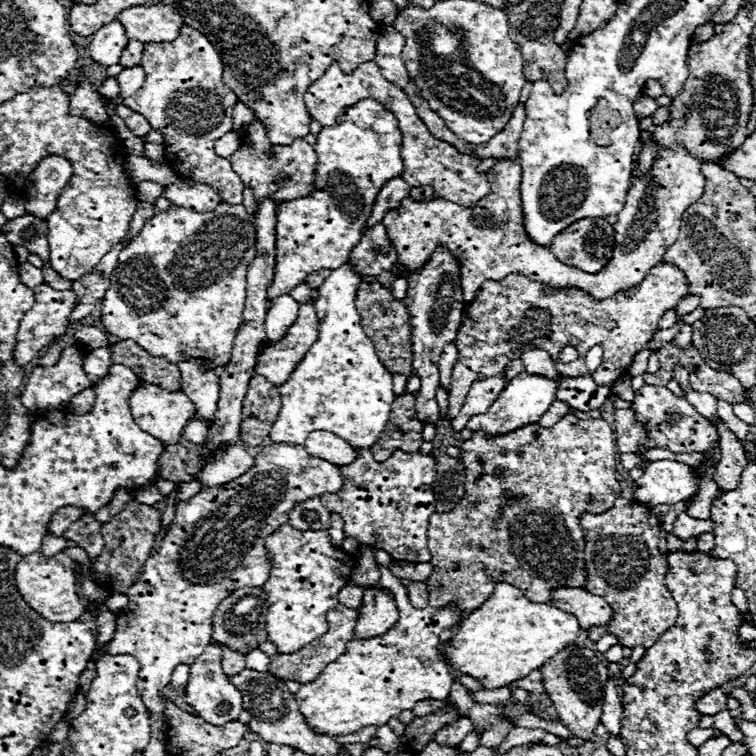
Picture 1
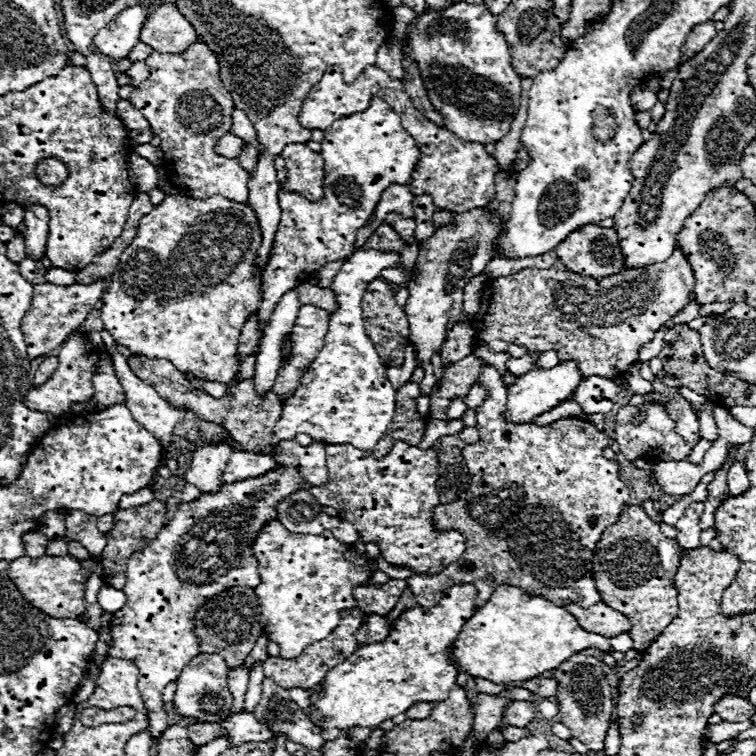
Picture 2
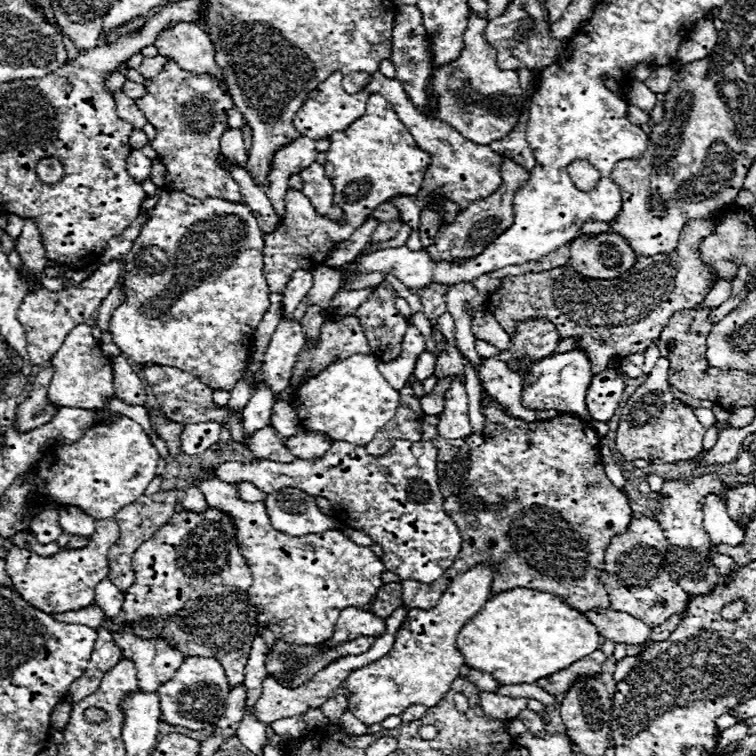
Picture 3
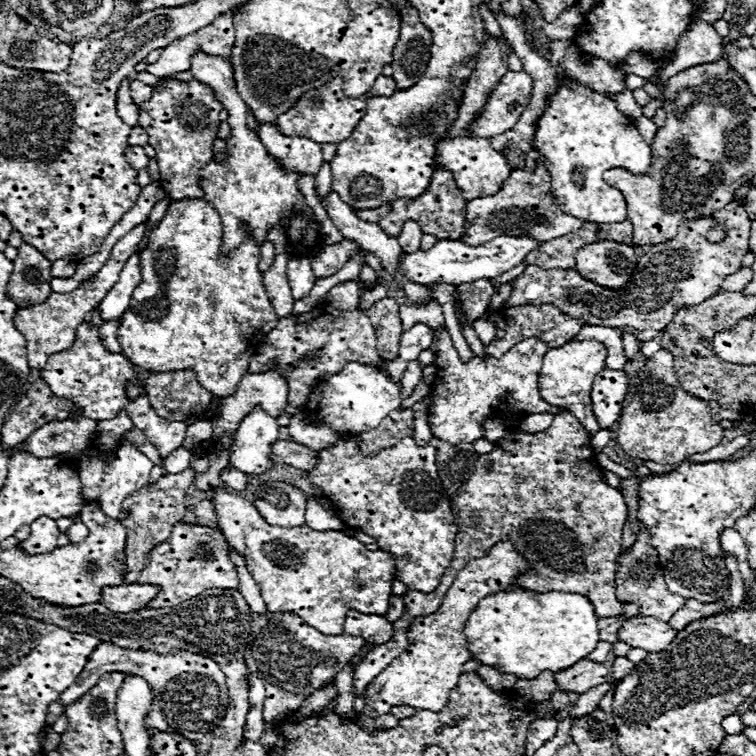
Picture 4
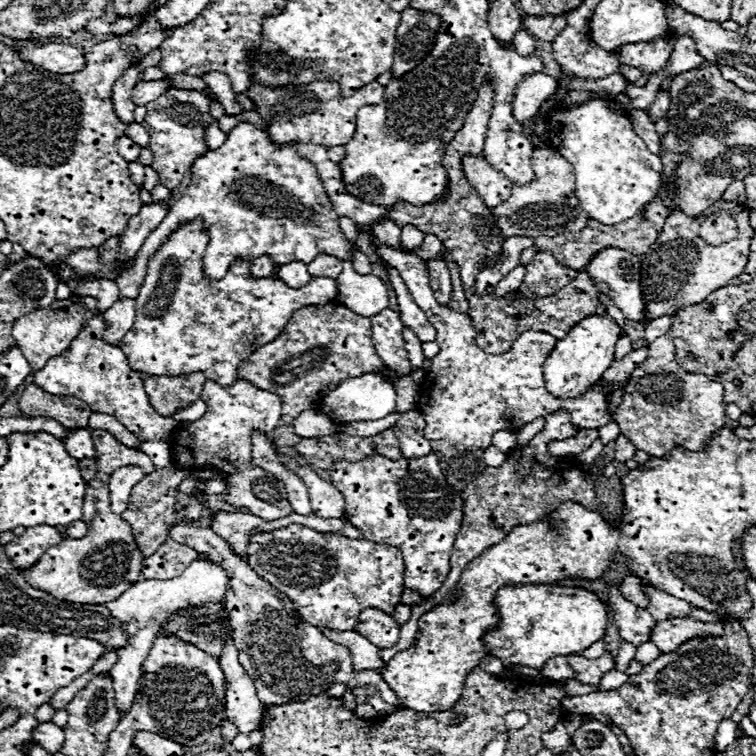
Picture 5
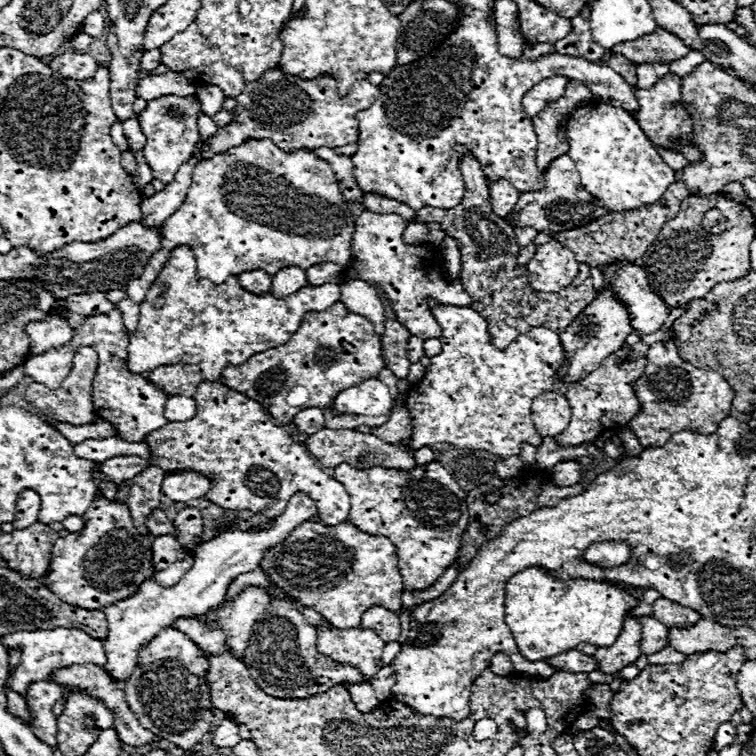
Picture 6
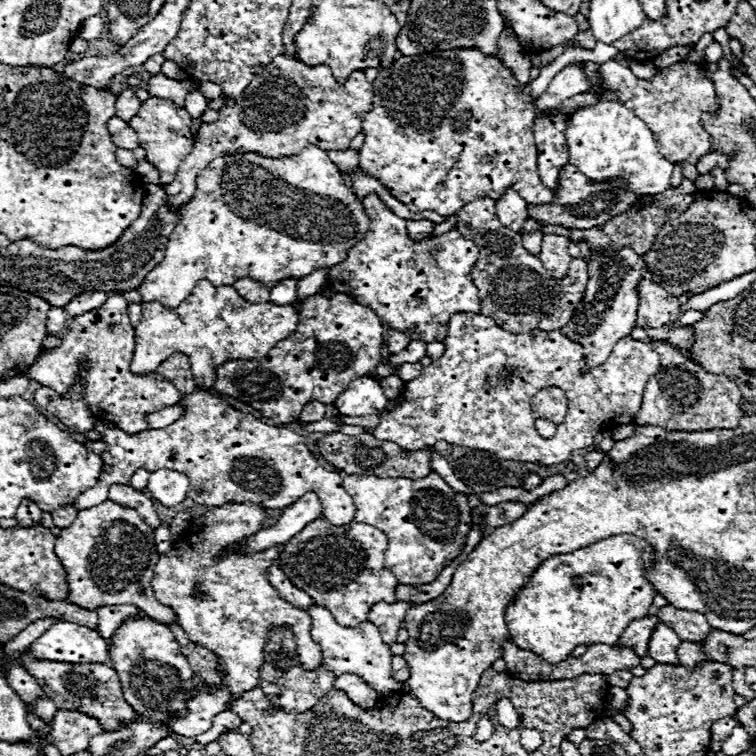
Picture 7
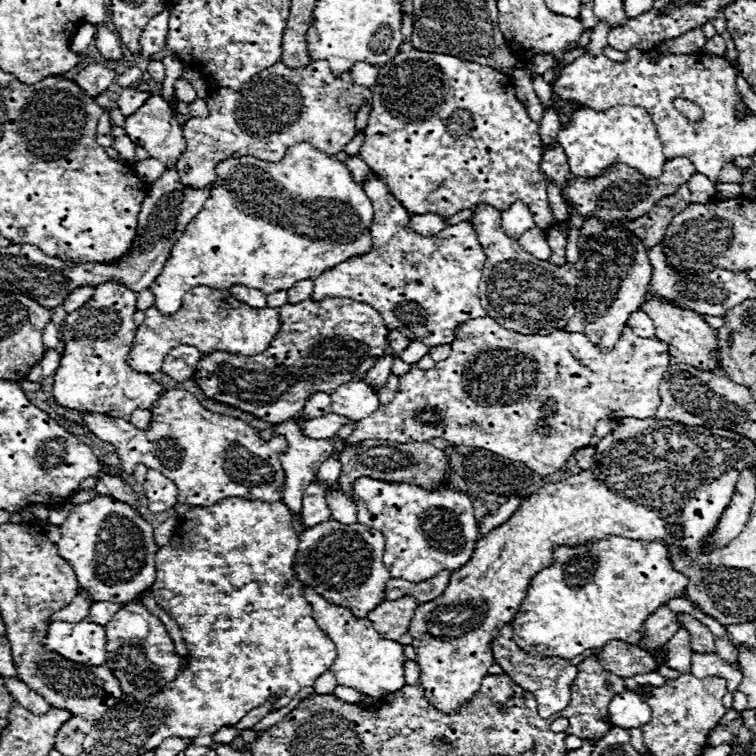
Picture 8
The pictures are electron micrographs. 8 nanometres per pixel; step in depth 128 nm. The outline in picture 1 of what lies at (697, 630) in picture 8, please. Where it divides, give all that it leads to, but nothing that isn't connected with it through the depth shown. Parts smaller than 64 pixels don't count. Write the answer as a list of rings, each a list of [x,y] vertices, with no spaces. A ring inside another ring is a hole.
[[[618,498],[614,502],[614,508],[604,512],[604,514],[584,514],[582,516],[582,526],[586,530],[586,550],[584,550],[584,558],[586,558],[586,590],[604,598],[610,608],[614,610],[614,620],[606,626],[606,628],[592,628],[588,630],[588,636],[598,642],[604,634],[616,634],[620,638],[620,644],[626,648],[650,648],[662,634],[664,630],[668,630],[668,626],[672,626],[676,622],[678,616],[678,606],[672,598],[672,594],[666,590],[666,574],[670,570],[668,564],[668,556],[662,556],[658,542],[660,542],[660,526],[656,516],[652,514],[650,508],[646,508],[644,504],[638,504],[636,500],[628,500],[628,498]]]

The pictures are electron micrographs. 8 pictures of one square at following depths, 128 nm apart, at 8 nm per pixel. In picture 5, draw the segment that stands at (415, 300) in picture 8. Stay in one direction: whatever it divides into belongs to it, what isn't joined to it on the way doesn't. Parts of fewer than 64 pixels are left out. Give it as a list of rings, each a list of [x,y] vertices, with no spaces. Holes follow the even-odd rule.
[[[384,218],[384,220],[376,222],[376,224],[372,224],[370,230],[372,230],[372,238],[370,238],[372,250],[376,250],[380,244],[400,250],[400,232],[402,230],[400,230],[400,226],[394,220]],[[384,266],[384,270],[388,272],[388,280],[390,280],[390,286],[392,290],[396,292],[398,296],[398,306],[400,306],[400,318],[404,322],[404,326],[408,326],[420,342],[434,342],[436,340],[436,330],[434,326],[428,322],[426,314],[416,306],[416,302],[412,300],[400,272],[392,266]]]

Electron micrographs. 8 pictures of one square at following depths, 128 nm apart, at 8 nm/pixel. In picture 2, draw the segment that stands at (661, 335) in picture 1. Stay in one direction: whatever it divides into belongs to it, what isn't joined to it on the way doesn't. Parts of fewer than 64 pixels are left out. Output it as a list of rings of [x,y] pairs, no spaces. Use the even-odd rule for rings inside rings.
[[[694,302],[694,304],[686,306],[686,308],[682,310],[682,314],[676,314],[676,318],[672,318],[672,322],[676,322],[676,324],[680,324],[680,322],[690,322],[690,320],[694,320],[694,318],[698,318],[698,316],[700,316],[700,304]]]

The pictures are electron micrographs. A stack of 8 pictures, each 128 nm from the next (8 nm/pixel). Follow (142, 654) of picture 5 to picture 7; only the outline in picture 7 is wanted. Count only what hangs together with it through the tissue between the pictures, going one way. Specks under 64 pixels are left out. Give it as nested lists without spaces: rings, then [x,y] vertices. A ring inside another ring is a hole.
[[[306,492],[284,510],[284,514],[278,518],[278,524],[264,528],[260,530],[260,534],[248,538],[246,548],[252,552],[268,550],[268,546],[274,544],[286,544],[286,540],[290,540],[294,534],[298,534],[318,518],[322,518],[322,502],[314,492]],[[114,604],[114,606],[100,606],[96,610],[98,614],[98,632],[110,640],[112,634],[118,630],[118,626],[124,622],[124,618],[132,616],[132,614],[140,614],[140,608],[132,606],[132,604]]]

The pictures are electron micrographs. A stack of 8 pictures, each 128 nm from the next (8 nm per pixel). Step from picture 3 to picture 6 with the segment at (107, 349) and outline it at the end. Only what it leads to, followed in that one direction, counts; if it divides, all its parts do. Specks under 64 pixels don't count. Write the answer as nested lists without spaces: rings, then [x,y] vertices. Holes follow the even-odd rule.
[[[130,298],[118,302],[116,306],[120,306],[120,312],[124,314],[124,326],[128,332],[134,332],[138,326],[138,318],[140,318],[140,304],[134,304]]]

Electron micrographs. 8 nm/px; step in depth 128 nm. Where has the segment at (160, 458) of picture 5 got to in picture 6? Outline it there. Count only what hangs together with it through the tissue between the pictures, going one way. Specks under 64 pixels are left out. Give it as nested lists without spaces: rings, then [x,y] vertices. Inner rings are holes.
[[[118,436],[104,438],[104,440],[84,440],[84,442],[76,444],[74,450],[76,450],[76,456],[94,460],[98,464],[104,462],[104,458],[112,458],[112,456],[120,456],[120,454],[136,454],[136,456],[144,456],[144,458],[150,456],[144,442],[124,442]]]

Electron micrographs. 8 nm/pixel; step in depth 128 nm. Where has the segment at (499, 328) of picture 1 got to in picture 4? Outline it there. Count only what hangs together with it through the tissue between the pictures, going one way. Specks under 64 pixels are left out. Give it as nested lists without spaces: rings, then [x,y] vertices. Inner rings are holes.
[[[732,200],[712,216],[698,220],[682,220],[672,240],[648,246],[644,250],[644,254],[638,258],[632,282],[628,282],[628,286],[620,292],[596,286],[594,282],[582,278],[576,270],[544,270],[540,266],[528,266],[512,282],[514,290],[510,298],[504,302],[504,306],[510,308],[538,302],[556,302],[556,306],[560,306],[560,310],[564,310],[564,314],[572,318],[584,318],[584,322],[596,326],[610,326],[616,332],[628,330],[640,342],[652,340],[652,336],[656,336],[660,330],[668,326],[676,310],[684,306],[696,306],[712,298],[712,294],[716,294],[722,288],[726,276],[742,268],[742,258],[746,252],[750,252],[750,222],[750,216],[744,212],[744,206],[738,200]],[[716,224],[726,226],[728,236],[718,244],[710,244],[706,240],[706,232]],[[532,280],[540,286],[540,296],[534,302],[524,296],[524,288]]]

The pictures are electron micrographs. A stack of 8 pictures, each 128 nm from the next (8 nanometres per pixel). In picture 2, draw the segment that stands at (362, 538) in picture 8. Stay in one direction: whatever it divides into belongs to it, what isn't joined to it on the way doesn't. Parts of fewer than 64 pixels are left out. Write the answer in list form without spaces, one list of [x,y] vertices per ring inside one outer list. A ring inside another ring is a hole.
[[[206,442],[194,452],[192,464],[186,470],[186,482],[200,488],[200,492],[218,492],[222,482],[222,472],[226,468],[232,448],[228,444],[208,446]],[[270,520],[262,526],[252,544],[252,554],[258,560],[258,574],[260,574],[260,586],[256,586],[254,590],[260,602],[260,614],[262,614],[260,622],[264,626],[266,638],[280,646],[282,658],[294,658],[302,654],[302,650],[312,642],[326,638],[340,624],[340,612],[346,610],[348,606],[356,606],[354,588],[368,586],[372,578],[368,560],[362,554],[358,554],[350,544],[344,544],[338,538],[334,538],[332,532],[322,532],[318,536],[290,534],[276,520]]]

